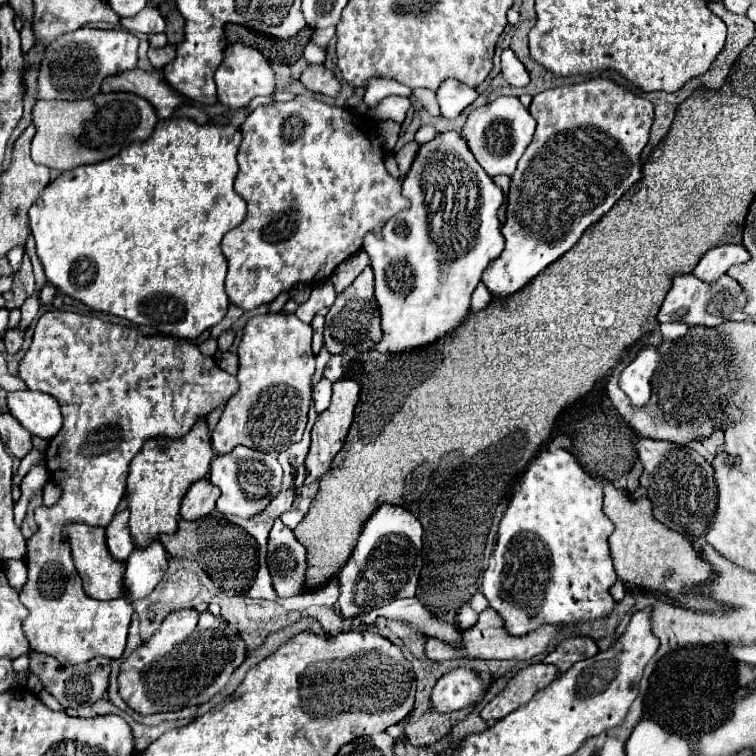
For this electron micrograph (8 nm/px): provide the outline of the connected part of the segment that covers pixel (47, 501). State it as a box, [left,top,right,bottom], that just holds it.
[42,481,60,505]

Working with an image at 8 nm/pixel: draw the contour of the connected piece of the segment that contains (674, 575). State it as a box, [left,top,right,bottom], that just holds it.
[604,481,720,609]

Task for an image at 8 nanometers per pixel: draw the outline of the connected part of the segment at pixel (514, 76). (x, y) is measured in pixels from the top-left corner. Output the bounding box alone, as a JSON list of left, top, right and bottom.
[502,49,530,87]

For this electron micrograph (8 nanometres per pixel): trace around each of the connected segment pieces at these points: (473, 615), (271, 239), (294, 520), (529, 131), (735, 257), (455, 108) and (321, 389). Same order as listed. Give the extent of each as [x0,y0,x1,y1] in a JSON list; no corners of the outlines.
[[458,605,478,629],[220,95,410,311],[280,509,304,529],[462,97,536,177],[694,245,748,283],[436,79,478,119],[312,379,332,413]]

